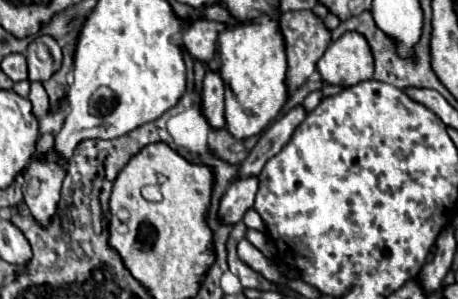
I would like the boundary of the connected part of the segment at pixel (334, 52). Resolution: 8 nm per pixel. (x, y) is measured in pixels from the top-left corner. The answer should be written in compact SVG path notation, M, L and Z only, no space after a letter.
M345 32L333 40L317 62L317 70L325 82L339 86L355 86L373 78L371 48L363 34Z

